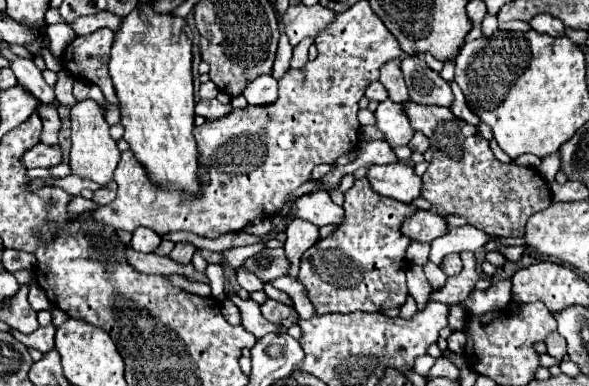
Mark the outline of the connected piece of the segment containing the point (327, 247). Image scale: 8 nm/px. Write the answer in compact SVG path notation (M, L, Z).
M366 177L356 179L344 195L344 223L304 253L298 279L306 285L318 315L352 311L374 313L388 307L402 307L408 299L406 249L412 239L404 237L400 227L404 219L418 209L410 203L374 193Z

